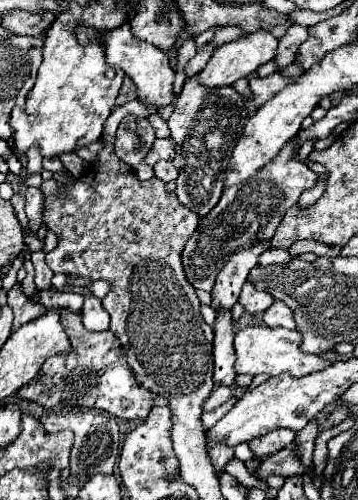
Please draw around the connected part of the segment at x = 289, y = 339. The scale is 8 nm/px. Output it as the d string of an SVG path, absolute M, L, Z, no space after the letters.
M247 326L243 330L239 330L235 334L235 354L237 354L237 364L235 370L237 374L261 374L267 372L271 376L289 372L295 378L307 376L311 372L323 370L327 366L333 364L331 358L327 356L315 356L315 354L305 354L299 346L297 346L297 332L295 330L287 330L287 328L259 328L259 326Z

